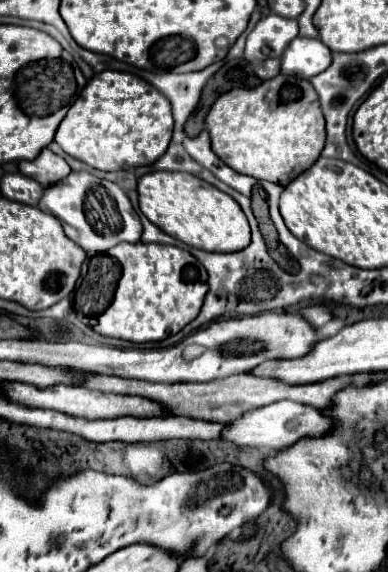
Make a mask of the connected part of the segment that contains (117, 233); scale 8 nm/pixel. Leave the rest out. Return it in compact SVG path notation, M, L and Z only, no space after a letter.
M87 171L71 173L67 175L67 179L45 187L45 193L39 201L39 209L55 215L61 221L65 235L71 237L85 251L103 253L115 247L115 243L137 243L143 233L141 221L121 187L111 181L99 179Z

